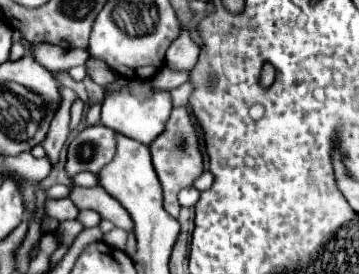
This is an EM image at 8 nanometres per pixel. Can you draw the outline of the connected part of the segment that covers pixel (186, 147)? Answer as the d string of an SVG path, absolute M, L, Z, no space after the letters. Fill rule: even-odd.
M186 107L172 109L170 119L166 123L166 129L162 131L162 135L158 135L150 143L150 153L152 153L154 169L158 173L162 189L164 189L164 209L172 217L178 217L178 211L180 211L178 199L176 199L178 191L184 187L190 187L194 183L194 179L200 177L204 171L204 161L202 161L202 153L200 153L200 139L198 139L196 127L194 127Z

